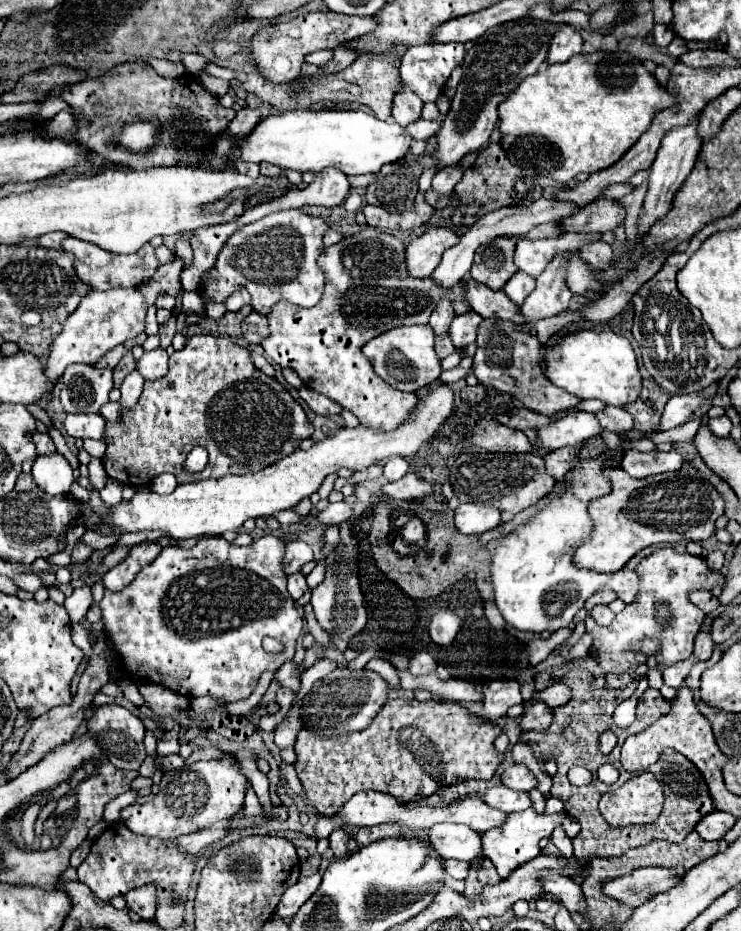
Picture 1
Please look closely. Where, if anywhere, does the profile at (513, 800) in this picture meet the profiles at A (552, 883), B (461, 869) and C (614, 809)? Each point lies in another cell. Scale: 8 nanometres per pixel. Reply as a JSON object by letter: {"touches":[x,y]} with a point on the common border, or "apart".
{"A":"apart","B":"apart","C":"apart"}

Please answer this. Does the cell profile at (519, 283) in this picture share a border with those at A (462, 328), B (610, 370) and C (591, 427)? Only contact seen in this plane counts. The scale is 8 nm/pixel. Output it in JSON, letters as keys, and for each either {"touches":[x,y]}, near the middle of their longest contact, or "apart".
{"A":"apart","B":"apart","C":"apart"}

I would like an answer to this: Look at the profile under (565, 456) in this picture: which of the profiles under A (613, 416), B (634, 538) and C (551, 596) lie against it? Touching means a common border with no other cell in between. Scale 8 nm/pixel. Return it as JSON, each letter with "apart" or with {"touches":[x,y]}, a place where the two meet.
{"A":"apart","B":"apart","C":{"touches":[568,471]}}

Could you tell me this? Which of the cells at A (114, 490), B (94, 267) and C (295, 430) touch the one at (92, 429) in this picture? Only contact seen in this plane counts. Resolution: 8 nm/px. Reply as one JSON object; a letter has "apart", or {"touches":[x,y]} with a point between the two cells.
{"A":"apart","B":"apart","C":{"touches":[104,429]}}

